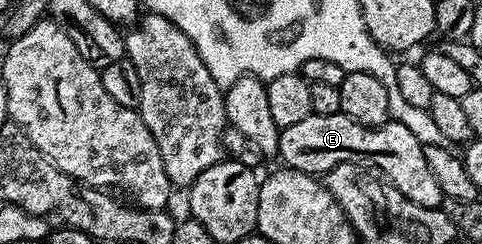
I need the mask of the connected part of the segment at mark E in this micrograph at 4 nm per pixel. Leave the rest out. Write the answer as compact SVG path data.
M343 113L332 116L310 114L308 120L299 120L297 124L279 130L277 157L283 158L289 169L315 176L324 176L340 164L364 166L387 179L401 194L408 196L408 200L424 208L438 208L444 199L436 176L428 169L428 160L424 160L422 148L422 142L416 140L404 124L393 120L383 126L361 126Z

